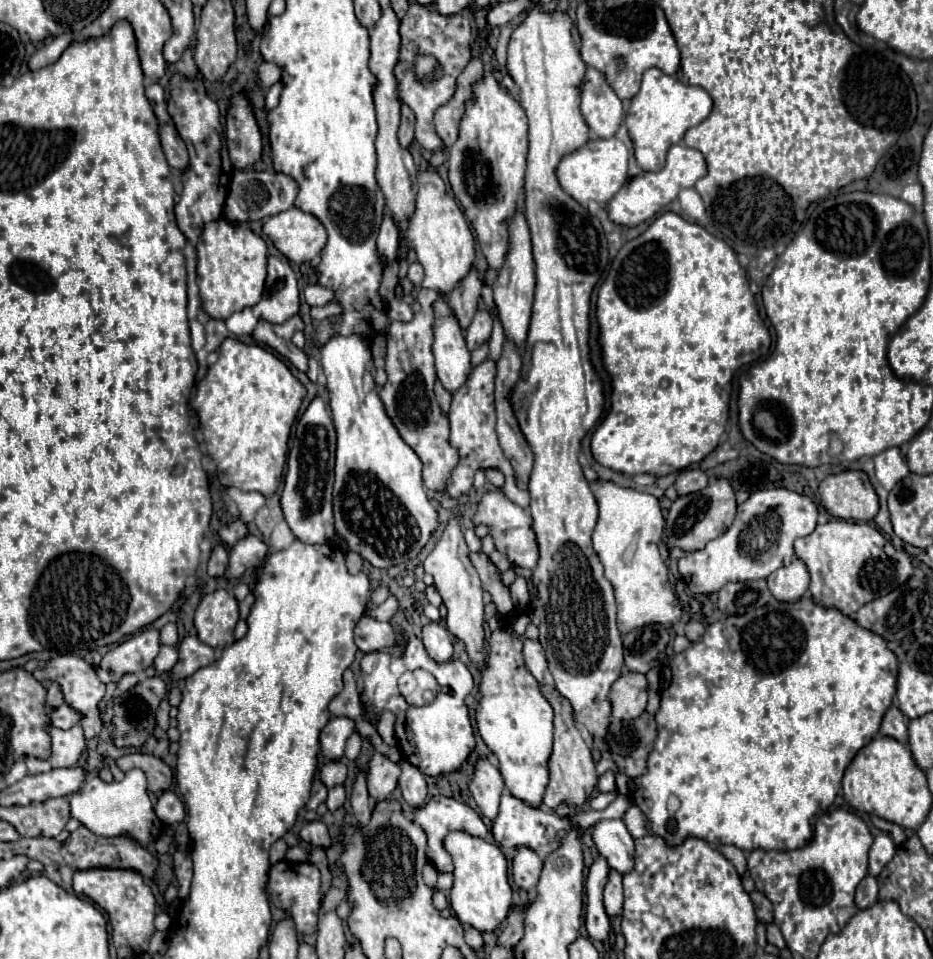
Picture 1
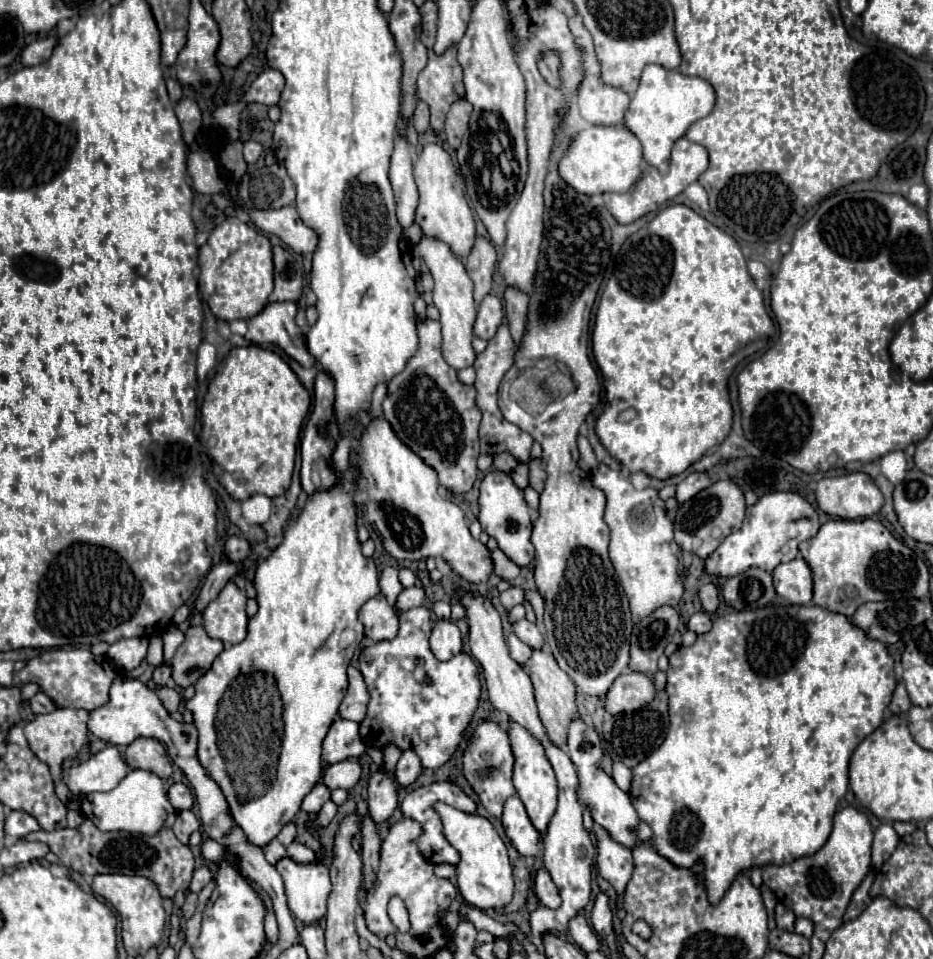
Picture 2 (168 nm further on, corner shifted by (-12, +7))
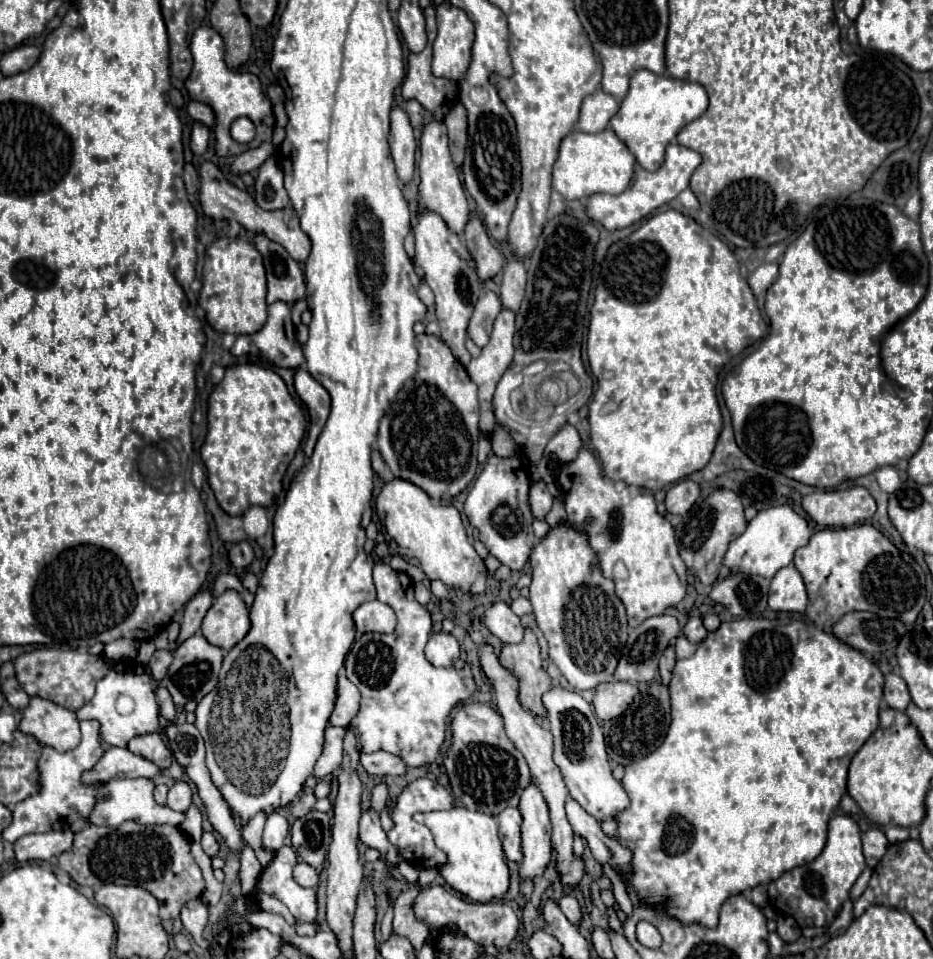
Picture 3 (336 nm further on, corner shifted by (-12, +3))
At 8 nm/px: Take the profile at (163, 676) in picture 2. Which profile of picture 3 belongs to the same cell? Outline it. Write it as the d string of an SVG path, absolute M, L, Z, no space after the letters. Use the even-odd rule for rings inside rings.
M163 649L163 651L155 651L151 661L149 661L149 669L151 669L151 675L155 681L161 681L165 675L167 675L167 669L173 661L173 653L169 649Z

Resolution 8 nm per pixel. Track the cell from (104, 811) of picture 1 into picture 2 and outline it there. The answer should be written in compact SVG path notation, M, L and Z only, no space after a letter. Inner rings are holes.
M133 769L127 777L107 793L89 793L81 799L81 811L101 831L131 831L143 835L155 835L161 827L171 827L177 819L177 811L171 807L163 781L151 771Z

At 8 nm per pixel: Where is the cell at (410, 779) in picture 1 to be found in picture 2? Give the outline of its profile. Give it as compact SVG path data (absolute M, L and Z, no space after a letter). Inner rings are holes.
M403 751L397 761L397 781L400 788L407 788L419 775L423 767L419 757L413 751Z

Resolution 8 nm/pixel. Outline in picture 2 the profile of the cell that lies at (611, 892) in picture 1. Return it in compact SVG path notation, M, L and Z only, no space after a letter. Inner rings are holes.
M593 825L595 837L597 837L597 867L599 875L607 879L617 893L623 893L631 873L633 873L633 855L631 849L613 841L609 831L605 831L601 825Z

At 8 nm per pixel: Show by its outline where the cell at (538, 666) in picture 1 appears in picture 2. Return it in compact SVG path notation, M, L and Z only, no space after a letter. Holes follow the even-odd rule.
M519 619L519 621L515 621L513 625L511 625L511 631L523 641L523 643L527 643L531 649L541 649L543 647L543 635L541 635L541 631L537 629L537 625L535 623L529 623L527 619Z

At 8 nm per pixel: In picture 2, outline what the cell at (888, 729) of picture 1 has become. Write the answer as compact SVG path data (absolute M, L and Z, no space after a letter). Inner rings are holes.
M899 681L895 691L893 691L893 699L889 703L889 711L895 713L895 715L905 715L911 707L911 701L909 701L909 695L907 695L907 689L905 689L905 683Z

